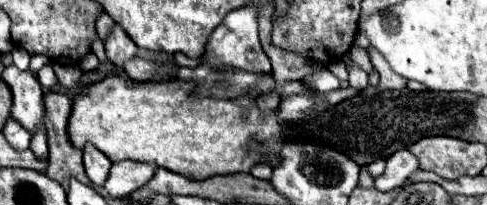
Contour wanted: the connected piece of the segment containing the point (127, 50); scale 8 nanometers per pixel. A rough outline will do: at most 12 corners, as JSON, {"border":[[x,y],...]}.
{"border":[[118,24],[104,46],[108,60],[122,66],[138,46]]}

